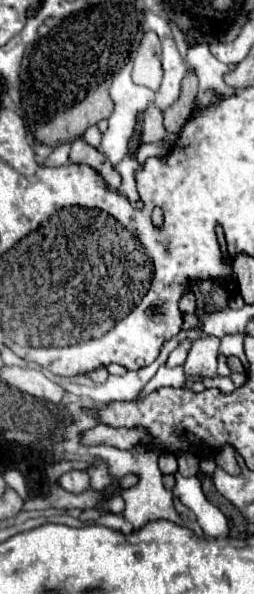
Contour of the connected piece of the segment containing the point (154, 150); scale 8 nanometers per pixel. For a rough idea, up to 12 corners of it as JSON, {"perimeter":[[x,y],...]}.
{"perimeter":[[141,143],[137,158],[142,167],[150,156],[164,156],[168,152],[156,143]]}

